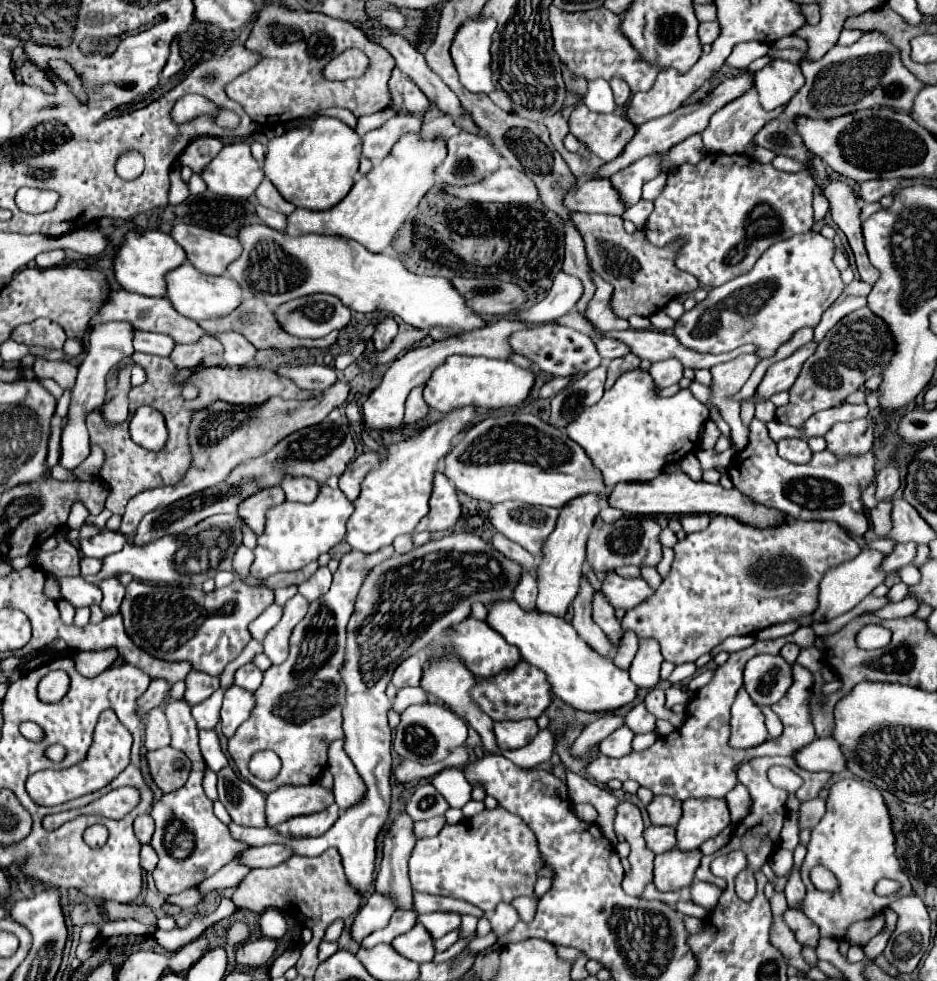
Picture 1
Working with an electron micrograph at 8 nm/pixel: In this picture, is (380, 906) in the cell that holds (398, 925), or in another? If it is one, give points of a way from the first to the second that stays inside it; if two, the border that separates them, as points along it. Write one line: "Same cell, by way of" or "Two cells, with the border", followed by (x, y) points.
Two cells, with the border (361, 943), (372, 932), (385, 928), (391, 920), (392, 914), (397, 909)

